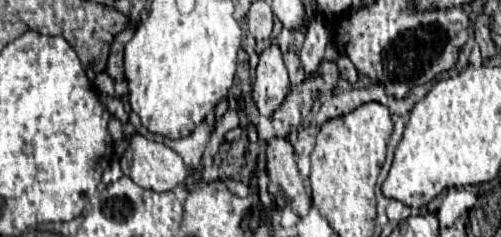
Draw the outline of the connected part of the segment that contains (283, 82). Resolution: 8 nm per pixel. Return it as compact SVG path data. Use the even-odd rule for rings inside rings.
M277 45L267 47L259 55L257 79L253 85L253 101L263 117L273 117L289 93L289 75Z

